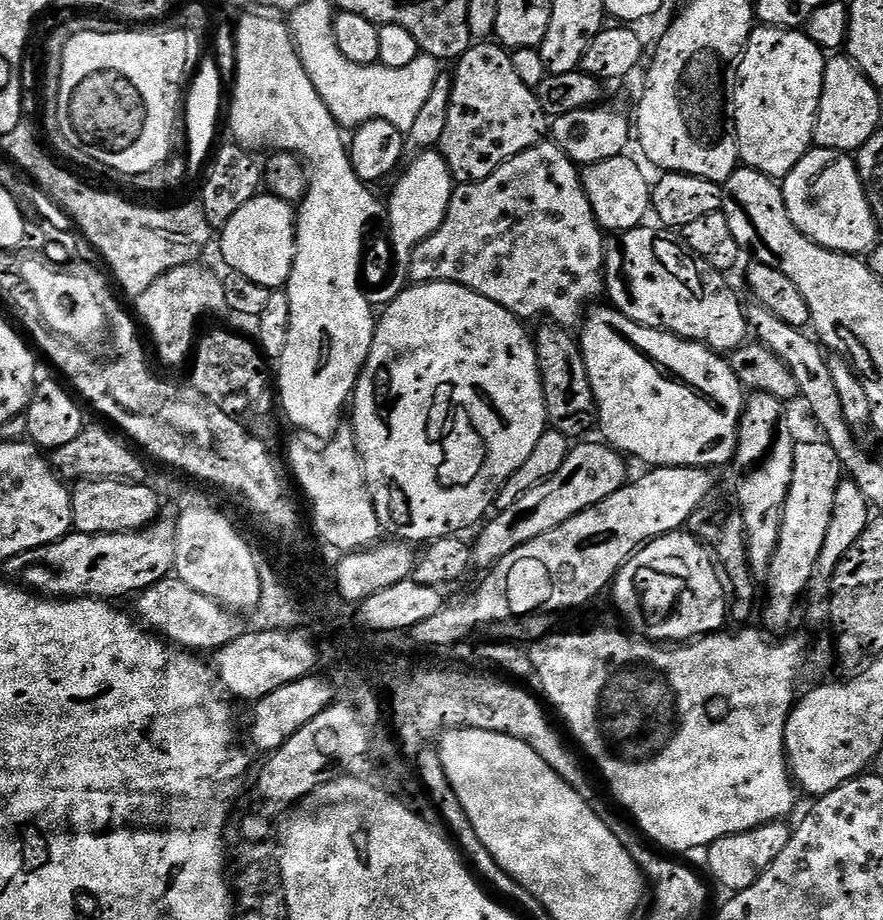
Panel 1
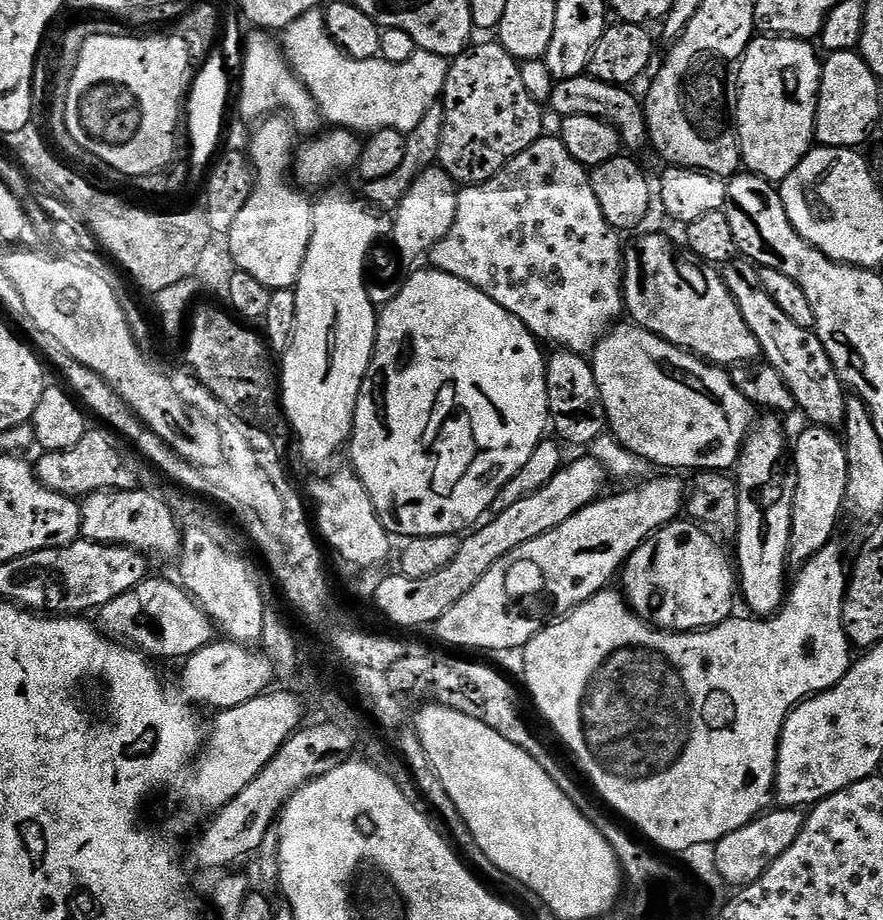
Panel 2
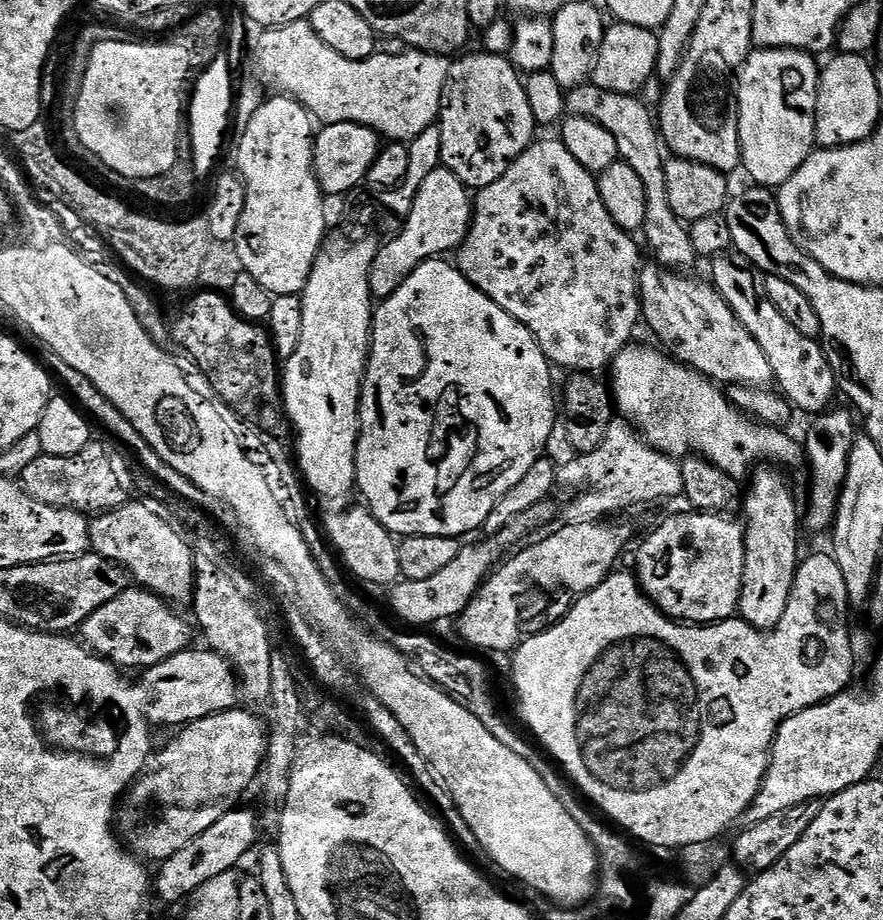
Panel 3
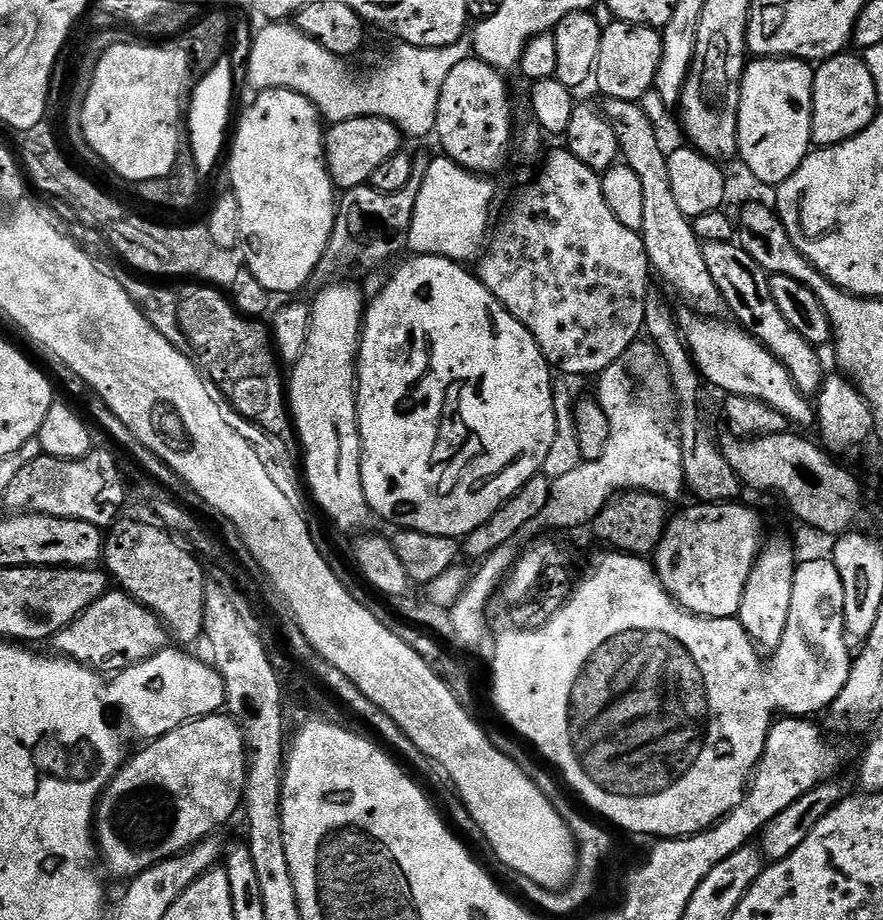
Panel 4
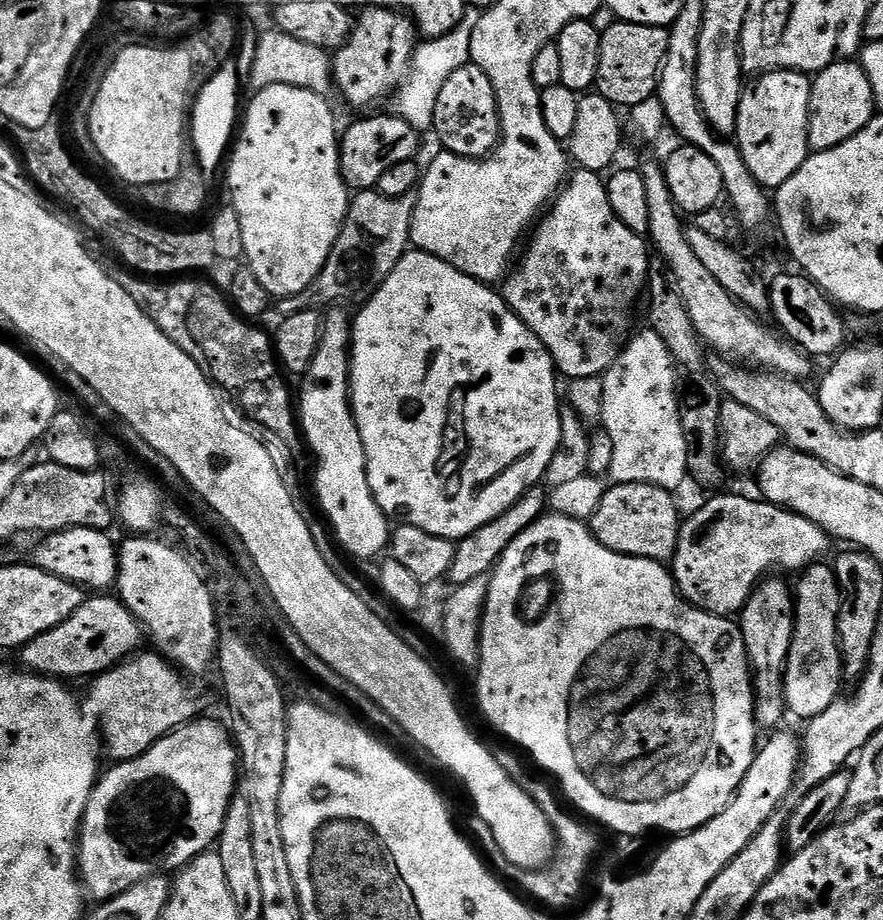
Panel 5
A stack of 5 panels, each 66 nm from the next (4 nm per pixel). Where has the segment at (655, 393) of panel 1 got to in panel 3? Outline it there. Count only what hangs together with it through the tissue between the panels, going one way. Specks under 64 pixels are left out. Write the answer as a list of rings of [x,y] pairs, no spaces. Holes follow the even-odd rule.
[[[633,342],[618,352],[610,365],[615,411],[650,447],[673,458],[695,454],[738,481],[765,462],[772,466],[805,463],[804,445],[799,439],[787,436],[783,428],[772,428],[745,416],[732,407],[725,389],[716,381],[656,348]]]

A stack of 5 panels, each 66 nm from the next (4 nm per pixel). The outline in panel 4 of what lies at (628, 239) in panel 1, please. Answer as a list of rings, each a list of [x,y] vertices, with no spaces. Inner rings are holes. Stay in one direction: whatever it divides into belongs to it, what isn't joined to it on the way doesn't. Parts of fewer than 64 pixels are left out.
[[[695,310],[681,311],[678,319],[680,332],[684,336],[684,341],[688,344],[688,351],[692,354],[692,360],[696,363],[696,368],[701,376],[711,387],[713,384],[714,387],[721,388],[721,393],[730,396],[745,396],[746,398],[754,398],[758,402],[766,402],[766,406],[781,412],[788,419],[789,425],[815,425],[816,409],[810,403],[809,397],[803,396],[798,388],[794,386],[794,380],[790,378],[786,366],[782,366],[779,358],[774,354],[770,354],[768,349],[762,347],[750,333],[732,322],[729,322],[729,324],[716,324],[720,322],[707,316],[702,316]]]

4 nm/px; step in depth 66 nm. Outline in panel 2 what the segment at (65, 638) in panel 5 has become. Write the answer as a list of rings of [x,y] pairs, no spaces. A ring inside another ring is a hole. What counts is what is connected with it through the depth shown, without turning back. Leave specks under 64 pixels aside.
[[[143,580],[134,586],[134,590],[126,590],[126,594],[105,604],[99,609],[98,616],[103,631],[109,637],[119,638],[136,651],[157,661],[183,661],[214,640],[214,625],[210,617],[179,583],[171,584],[168,580]]]

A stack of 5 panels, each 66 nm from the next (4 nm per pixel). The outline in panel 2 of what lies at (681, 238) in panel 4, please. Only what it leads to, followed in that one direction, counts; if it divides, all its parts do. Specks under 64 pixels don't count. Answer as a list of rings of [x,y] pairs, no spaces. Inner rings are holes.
[[[590,75],[575,76],[565,80],[557,80],[554,90],[550,94],[547,107],[553,108],[560,118],[566,116],[585,116],[598,118],[606,122],[620,135],[620,143],[625,149],[640,148],[649,143],[648,123],[644,113],[641,97],[636,97],[627,87],[602,82]]]

